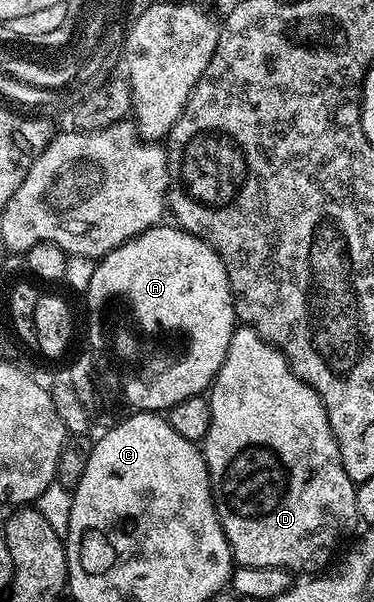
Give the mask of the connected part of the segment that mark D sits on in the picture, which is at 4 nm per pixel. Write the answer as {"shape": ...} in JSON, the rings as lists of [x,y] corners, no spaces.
{"shape":[[[240,324],[229,339],[225,363],[221,363],[211,382],[209,400],[211,422],[201,448],[211,480],[211,498],[232,558],[239,565],[281,567],[292,575],[311,575],[322,570],[351,521],[356,520],[356,482],[349,479],[341,463],[319,396],[291,370],[276,345],[257,335],[255,329]]]}

